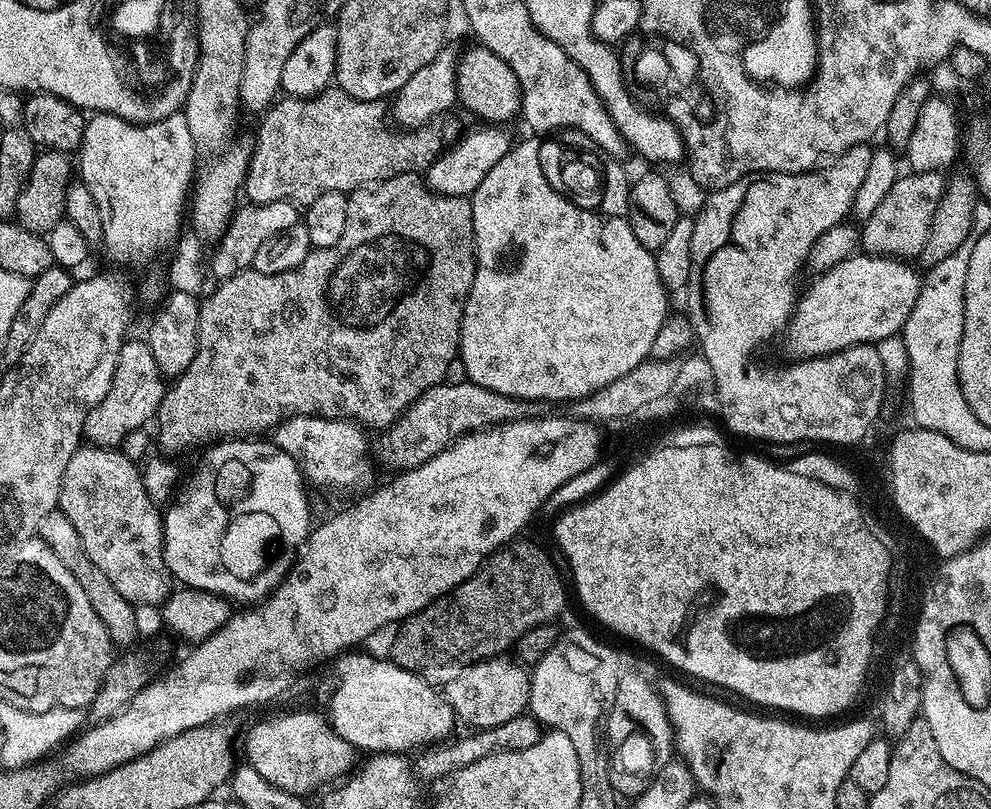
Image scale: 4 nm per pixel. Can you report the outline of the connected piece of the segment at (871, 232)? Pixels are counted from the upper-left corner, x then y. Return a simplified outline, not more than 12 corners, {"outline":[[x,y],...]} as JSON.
{"outline":[[944,172],[901,174],[862,224],[873,256],[916,258]]}

